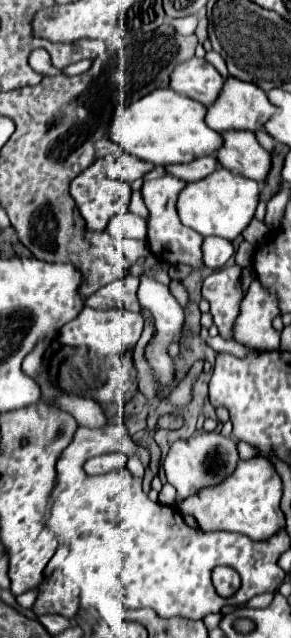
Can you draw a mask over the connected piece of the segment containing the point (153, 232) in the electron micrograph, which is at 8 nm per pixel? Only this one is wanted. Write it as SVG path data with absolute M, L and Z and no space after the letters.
M163 176L163 178L157 178L157 180L149 180L149 182L143 182L141 186L141 196L143 196L143 202L149 210L149 216L147 216L147 244L149 244L149 250L157 256L157 260L163 260L163 262L169 262L171 266L175 264L191 264L193 268L201 268L201 236L183 226L179 216L177 216L177 196L181 192L181 188L185 186L183 180L177 180L173 176Z

